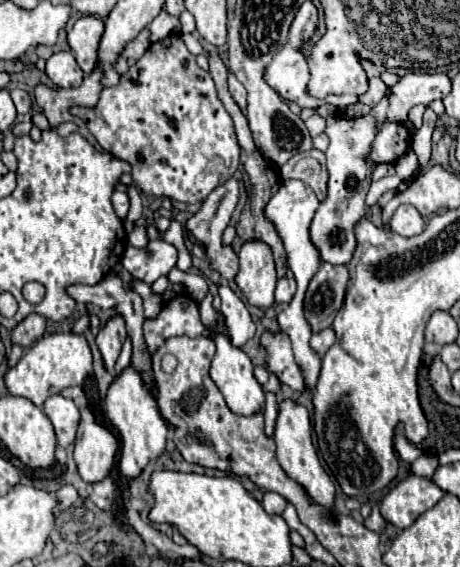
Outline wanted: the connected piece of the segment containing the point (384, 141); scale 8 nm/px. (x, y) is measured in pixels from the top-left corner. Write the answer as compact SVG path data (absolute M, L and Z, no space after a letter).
M386 122L380 126L380 134L374 140L374 150L372 150L372 160L376 164L394 164L400 156L404 156L404 152L410 146L410 134L404 128L404 124L396 124L396 122Z

